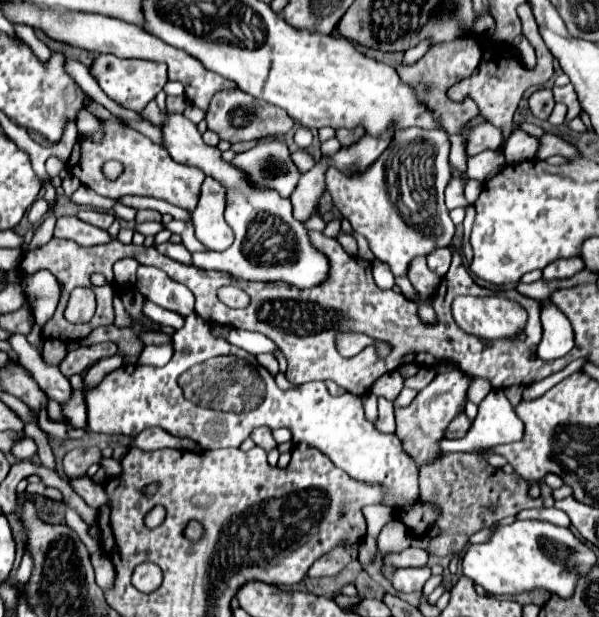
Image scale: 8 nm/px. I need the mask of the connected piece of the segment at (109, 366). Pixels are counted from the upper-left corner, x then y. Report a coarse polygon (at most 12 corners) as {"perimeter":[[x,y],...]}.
{"perimeter":[[122,355],[96,361],[84,373],[84,389],[100,385],[100,381],[122,367]]}

